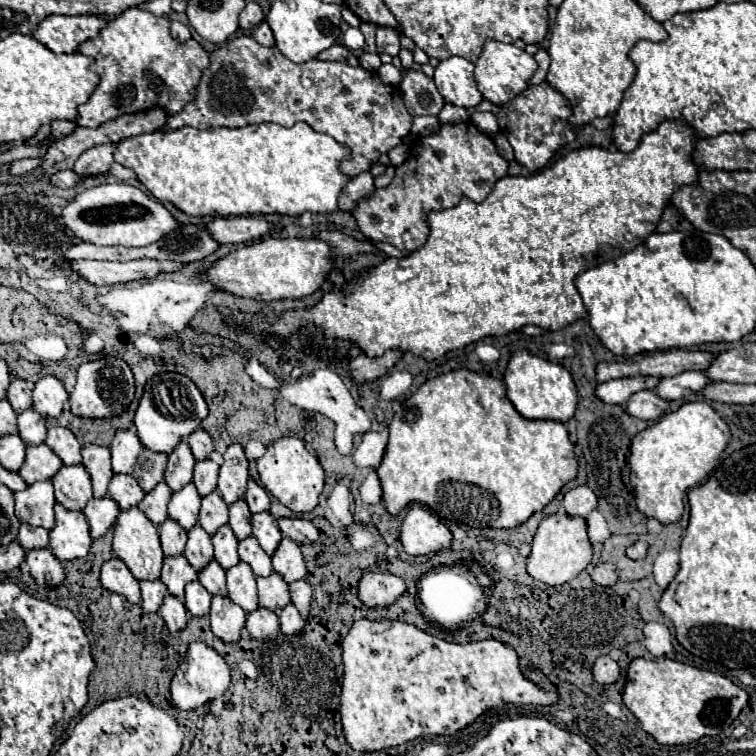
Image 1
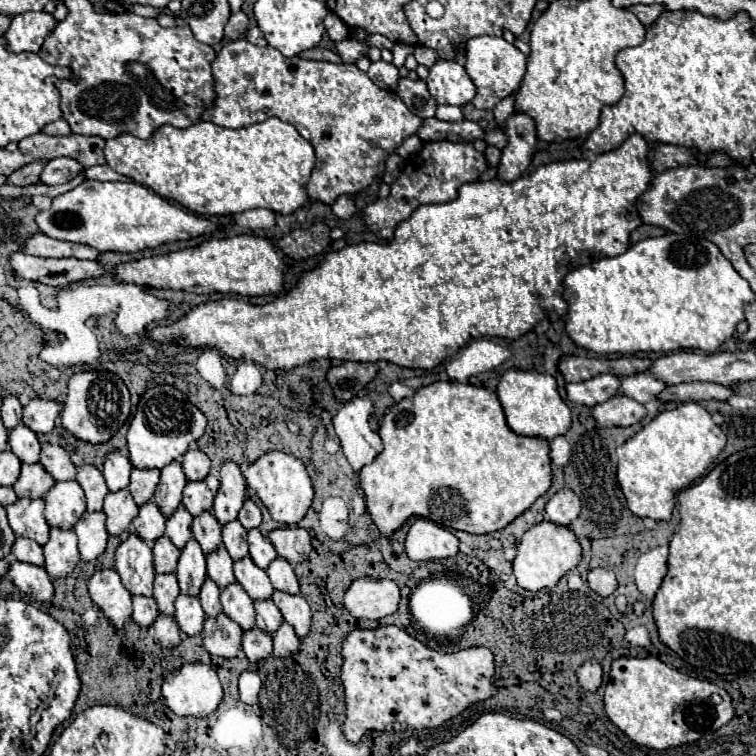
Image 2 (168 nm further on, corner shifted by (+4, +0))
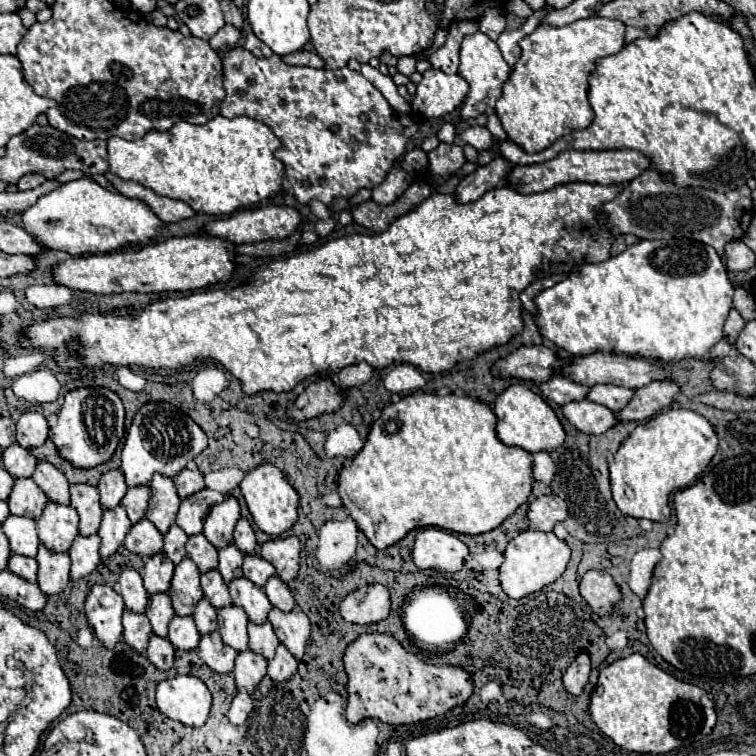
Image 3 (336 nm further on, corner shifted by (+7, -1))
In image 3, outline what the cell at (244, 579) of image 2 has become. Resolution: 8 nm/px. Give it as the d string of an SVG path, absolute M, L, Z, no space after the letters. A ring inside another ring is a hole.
M241 576L241 578L235 578L229 582L229 592L231 592L233 604L243 608L251 622L263 624L267 620L271 602L263 588L253 584L249 578Z

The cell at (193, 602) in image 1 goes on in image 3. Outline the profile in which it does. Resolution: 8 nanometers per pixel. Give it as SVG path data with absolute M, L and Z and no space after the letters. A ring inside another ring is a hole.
M173 616L169 622L169 642L179 650L195 650L199 646L201 634L191 616Z

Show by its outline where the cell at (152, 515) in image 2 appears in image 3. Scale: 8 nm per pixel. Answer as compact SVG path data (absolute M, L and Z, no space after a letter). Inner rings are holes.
M143 518L131 526L125 538L125 548L139 556L153 556L163 550L163 536L153 522Z

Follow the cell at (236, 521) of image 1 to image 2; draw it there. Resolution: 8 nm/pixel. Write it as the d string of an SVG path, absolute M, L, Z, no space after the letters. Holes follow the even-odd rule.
M230 521L228 525L222 527L222 543L228 551L228 555L232 557L232 561L236 559L244 559L244 555L248 555L248 545L246 545L246 529L240 525L240 521Z

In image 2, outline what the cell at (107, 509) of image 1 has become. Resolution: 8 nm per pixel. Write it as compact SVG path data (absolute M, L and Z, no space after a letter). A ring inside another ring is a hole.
M84 513L82 519L74 525L82 561L94 561L104 553L108 539L104 521L106 521L104 513Z

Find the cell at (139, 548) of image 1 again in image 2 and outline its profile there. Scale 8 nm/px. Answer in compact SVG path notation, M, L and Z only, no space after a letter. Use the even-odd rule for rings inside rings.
M130 533L116 549L116 573L132 595L152 595L152 581L156 575L152 567L152 547L136 533Z

